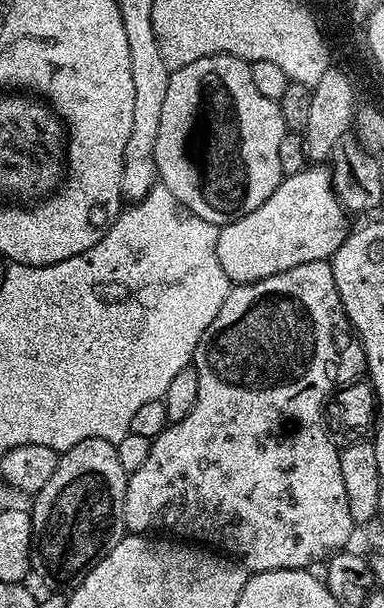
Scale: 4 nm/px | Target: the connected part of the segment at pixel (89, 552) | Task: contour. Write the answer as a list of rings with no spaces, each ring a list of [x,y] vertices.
[[[82,439],[59,454],[60,462],[50,475],[50,483],[35,494],[32,514],[32,540],[38,554],[37,573],[56,591],[76,589],[118,547],[126,535],[124,500],[128,474],[118,463],[115,444],[106,439]]]

